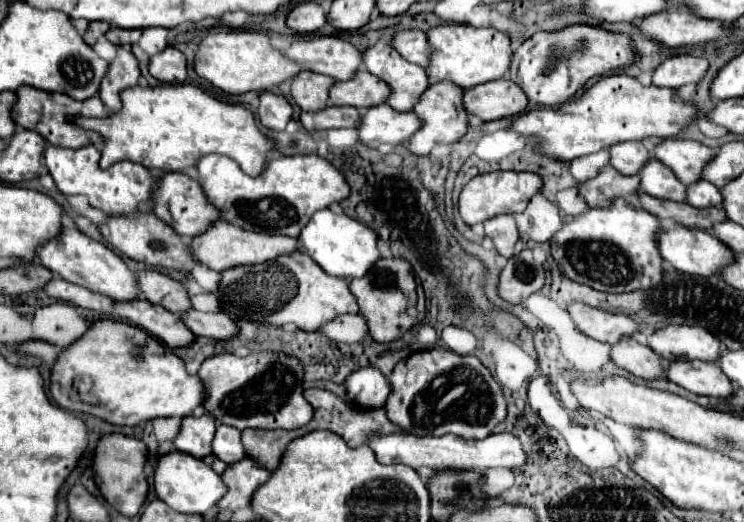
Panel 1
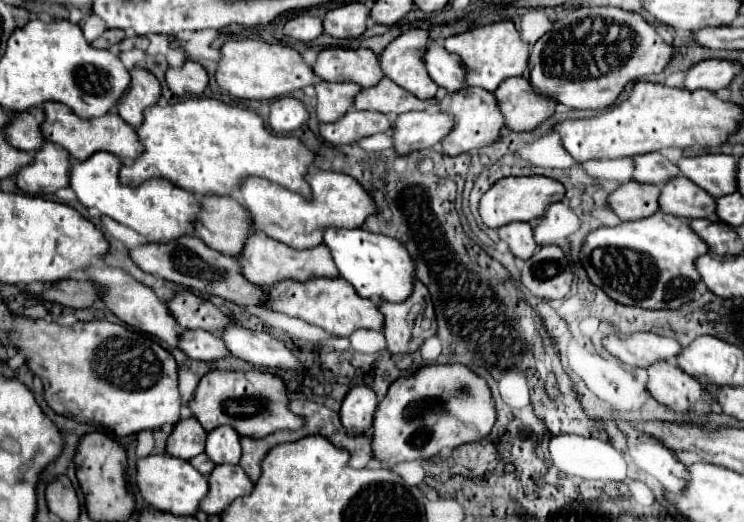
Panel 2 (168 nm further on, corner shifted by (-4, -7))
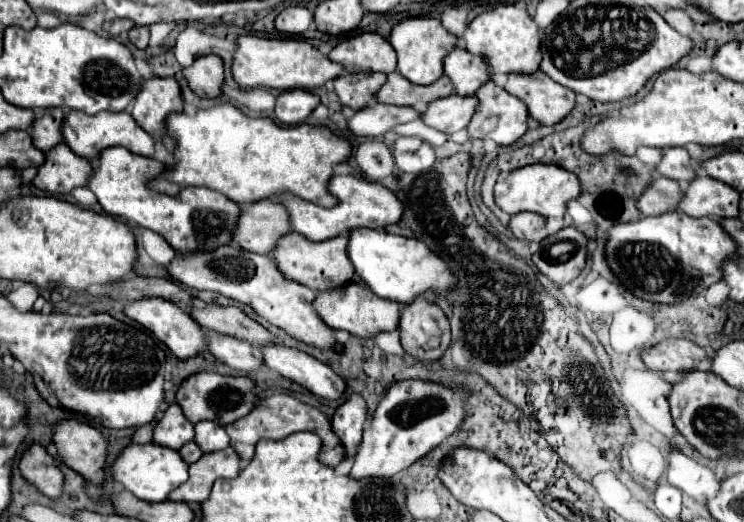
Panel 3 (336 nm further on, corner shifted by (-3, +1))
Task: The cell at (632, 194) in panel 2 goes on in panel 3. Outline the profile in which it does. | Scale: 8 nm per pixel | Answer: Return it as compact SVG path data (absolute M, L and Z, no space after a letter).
M657 178L649 186L649 190L645 190L645 194L639 198L637 208L645 216L657 216L669 212L671 208L677 208L681 198L683 198L683 188L679 186L679 182L669 178Z

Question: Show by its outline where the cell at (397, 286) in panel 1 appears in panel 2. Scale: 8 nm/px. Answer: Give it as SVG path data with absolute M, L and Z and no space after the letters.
M414 280L414 290L412 294L400 302L400 304L390 304L380 300L378 304L380 314L384 316L384 326L382 332L386 336L386 350L390 354L410 354L416 352L426 338L436 334L436 318L434 318L434 308L428 308L428 290L420 280Z

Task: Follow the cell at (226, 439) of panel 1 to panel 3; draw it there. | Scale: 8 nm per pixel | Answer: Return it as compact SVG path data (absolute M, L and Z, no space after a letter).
M197 422L193 442L203 452L215 452L229 446L229 436L223 426L217 426L217 422Z

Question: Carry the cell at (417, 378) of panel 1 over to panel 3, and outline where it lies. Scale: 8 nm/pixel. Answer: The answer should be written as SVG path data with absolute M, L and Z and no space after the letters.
M403 380L391 386L385 398L379 402L363 442L355 456L355 464L349 472L353 478L393 478L401 470L409 468L415 460L425 456L433 446L451 436L465 420L463 402L469 394L463 388L449 388L437 382Z

